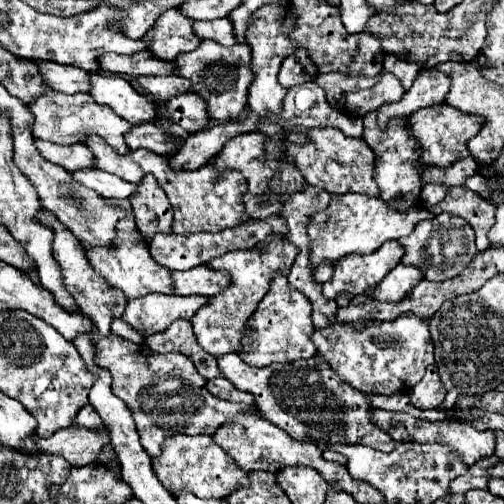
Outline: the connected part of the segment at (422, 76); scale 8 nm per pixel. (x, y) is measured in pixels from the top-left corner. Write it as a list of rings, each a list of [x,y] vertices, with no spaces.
[[[423,69],[415,79],[413,87],[403,95],[399,103],[387,103],[377,109],[379,125],[385,127],[387,121],[393,117],[405,117],[423,107],[445,103],[447,89],[451,89],[451,79],[447,79],[447,75],[435,69]]]

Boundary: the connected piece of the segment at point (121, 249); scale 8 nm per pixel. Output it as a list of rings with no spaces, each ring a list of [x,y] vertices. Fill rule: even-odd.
[[[129,215],[129,217],[125,217],[125,219],[121,219],[117,223],[117,233],[119,233],[119,237],[115,239],[115,243],[111,247],[85,249],[93,269],[99,275],[103,275],[109,285],[121,289],[127,299],[135,299],[139,295],[147,295],[147,293],[155,293],[155,291],[157,293],[165,293],[165,295],[173,295],[173,291],[171,291],[171,287],[173,287],[171,271],[167,267],[159,267],[159,263],[155,263],[151,259],[149,247],[143,241],[141,233],[139,233],[139,239],[133,237],[133,235],[137,235],[137,227],[135,227],[135,221],[133,221],[133,215]]]

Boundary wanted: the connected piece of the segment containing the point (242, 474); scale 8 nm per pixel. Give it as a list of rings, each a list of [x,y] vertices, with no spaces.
[[[173,435],[163,443],[163,453],[153,459],[153,471],[163,481],[163,487],[177,495],[179,491],[191,491],[203,499],[225,499],[231,491],[247,487],[247,471],[243,471],[225,451],[213,441],[213,437],[197,435]]]

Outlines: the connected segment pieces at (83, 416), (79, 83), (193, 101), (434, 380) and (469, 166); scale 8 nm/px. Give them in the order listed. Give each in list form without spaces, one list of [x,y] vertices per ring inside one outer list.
[[[83,407],[83,409],[77,413],[77,417],[75,417],[73,423],[93,429],[93,427],[99,427],[99,425],[101,425],[101,419],[99,419],[99,415],[97,415],[97,411],[95,411],[93,407]]]
[[[37,61],[43,79],[61,93],[89,93],[91,91],[91,73],[75,69],[71,65],[59,65],[53,61]]]
[[[191,93],[177,95],[169,99],[165,107],[169,111],[169,119],[181,125],[183,129],[187,129],[189,133],[203,131],[211,121],[207,119],[207,107],[203,107],[203,97],[199,95],[191,95]]]
[[[431,365],[427,367],[425,377],[411,389],[409,399],[417,409],[437,409],[443,403],[445,395],[447,395],[447,389],[439,379],[437,367]]]
[[[465,157],[457,163],[453,163],[449,169],[441,169],[441,167],[433,167],[433,183],[451,187],[451,185],[463,185],[467,177],[475,175],[479,169],[477,161],[473,157]]]

